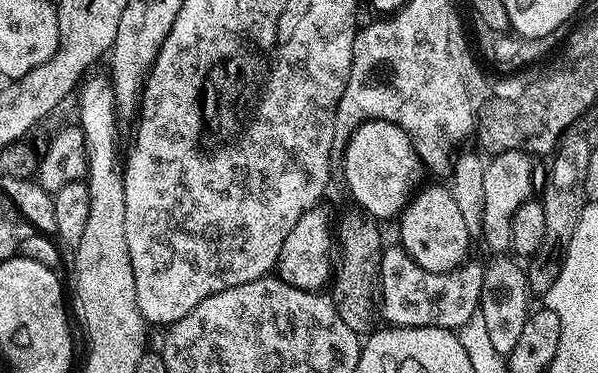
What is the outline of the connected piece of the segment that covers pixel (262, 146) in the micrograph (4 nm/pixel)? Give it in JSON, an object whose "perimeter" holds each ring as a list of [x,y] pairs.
{"perimeter":[[[175,22],[171,24],[171,32],[167,32],[167,40],[163,40],[163,48],[159,48],[159,56],[155,64],[149,70],[149,78],[145,81],[145,88],[141,91],[141,105],[137,122],[137,147],[129,154],[129,160],[123,166],[125,180],[125,199],[127,200],[127,252],[131,256],[131,272],[135,272],[135,296],[139,304],[139,312],[146,323],[158,322],[161,328],[168,328],[178,322],[195,304],[203,304],[207,296],[215,292],[223,292],[232,286],[247,284],[251,280],[259,280],[266,277],[276,267],[277,257],[283,248],[283,240],[295,228],[295,224],[311,209],[318,205],[317,202],[325,194],[329,186],[329,157],[335,154],[333,137],[335,136],[335,112],[339,100],[343,96],[343,88],[347,88],[347,80],[351,72],[351,60],[353,59],[353,45],[357,39],[359,22]]]}

